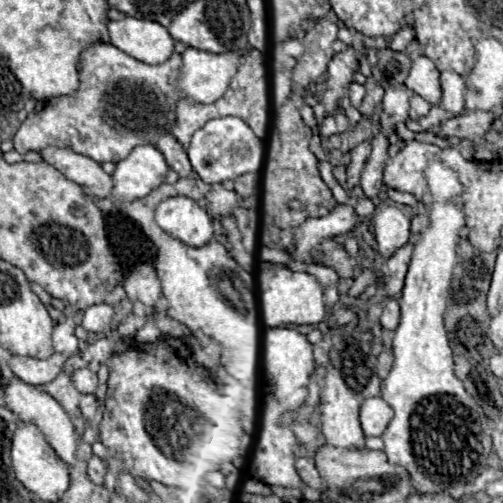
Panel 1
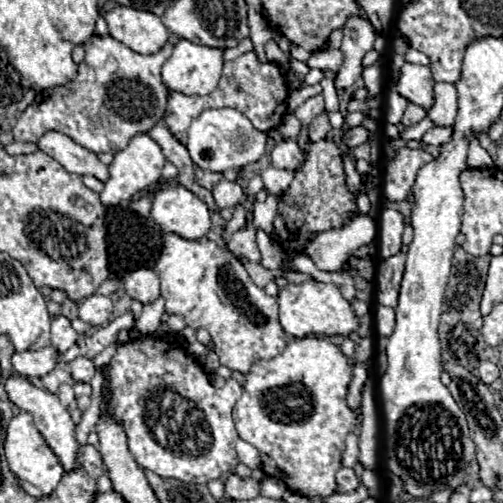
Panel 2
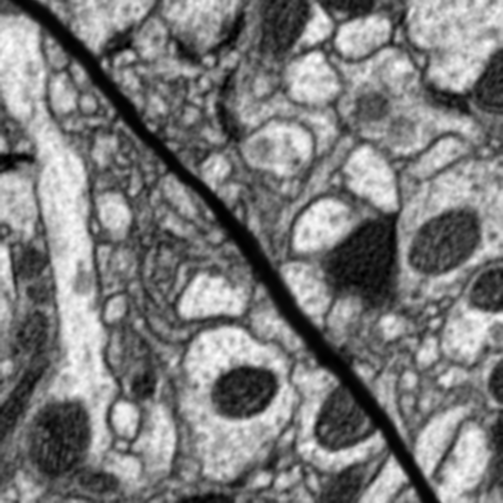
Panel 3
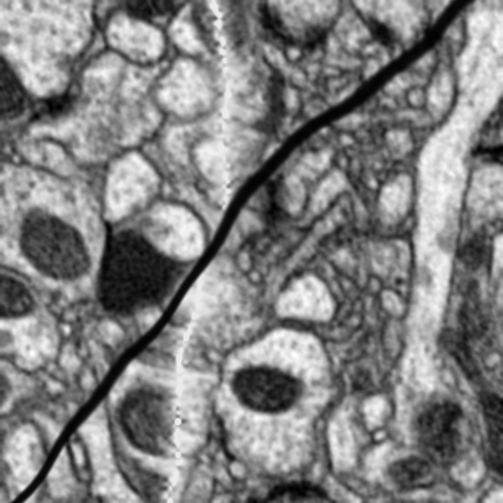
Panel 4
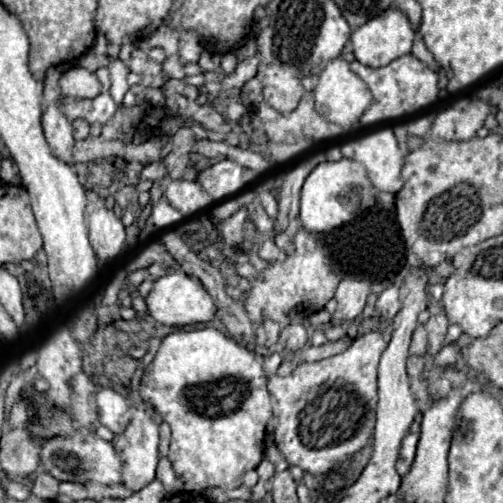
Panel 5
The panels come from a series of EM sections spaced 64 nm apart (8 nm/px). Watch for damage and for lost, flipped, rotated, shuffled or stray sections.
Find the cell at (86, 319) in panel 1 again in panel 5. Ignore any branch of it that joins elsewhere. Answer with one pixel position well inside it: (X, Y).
(387, 305)

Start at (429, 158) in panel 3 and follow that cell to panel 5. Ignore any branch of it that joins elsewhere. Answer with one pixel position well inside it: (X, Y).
(462, 125)

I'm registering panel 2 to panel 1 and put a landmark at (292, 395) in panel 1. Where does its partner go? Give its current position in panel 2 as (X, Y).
(328, 406)

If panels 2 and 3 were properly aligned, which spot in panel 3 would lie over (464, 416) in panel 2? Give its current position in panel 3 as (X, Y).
(24, 414)

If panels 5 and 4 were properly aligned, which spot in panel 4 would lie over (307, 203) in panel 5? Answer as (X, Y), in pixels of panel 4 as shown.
(197, 239)

